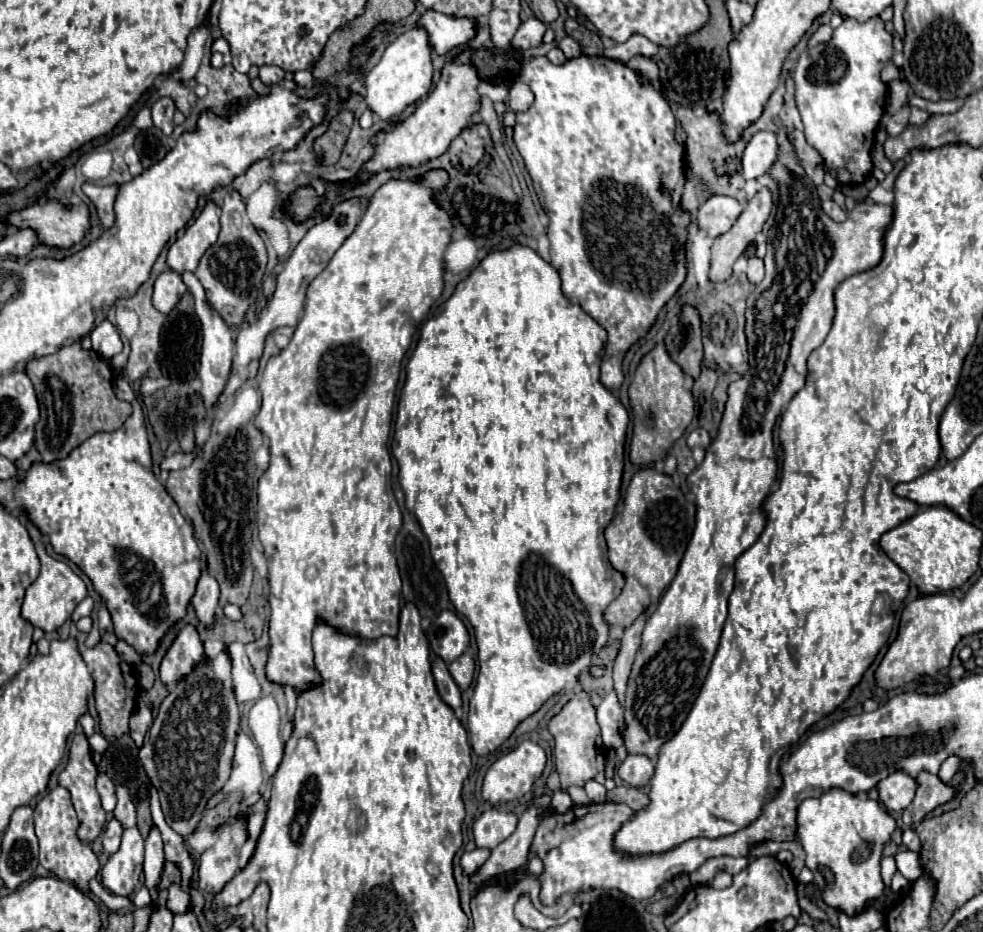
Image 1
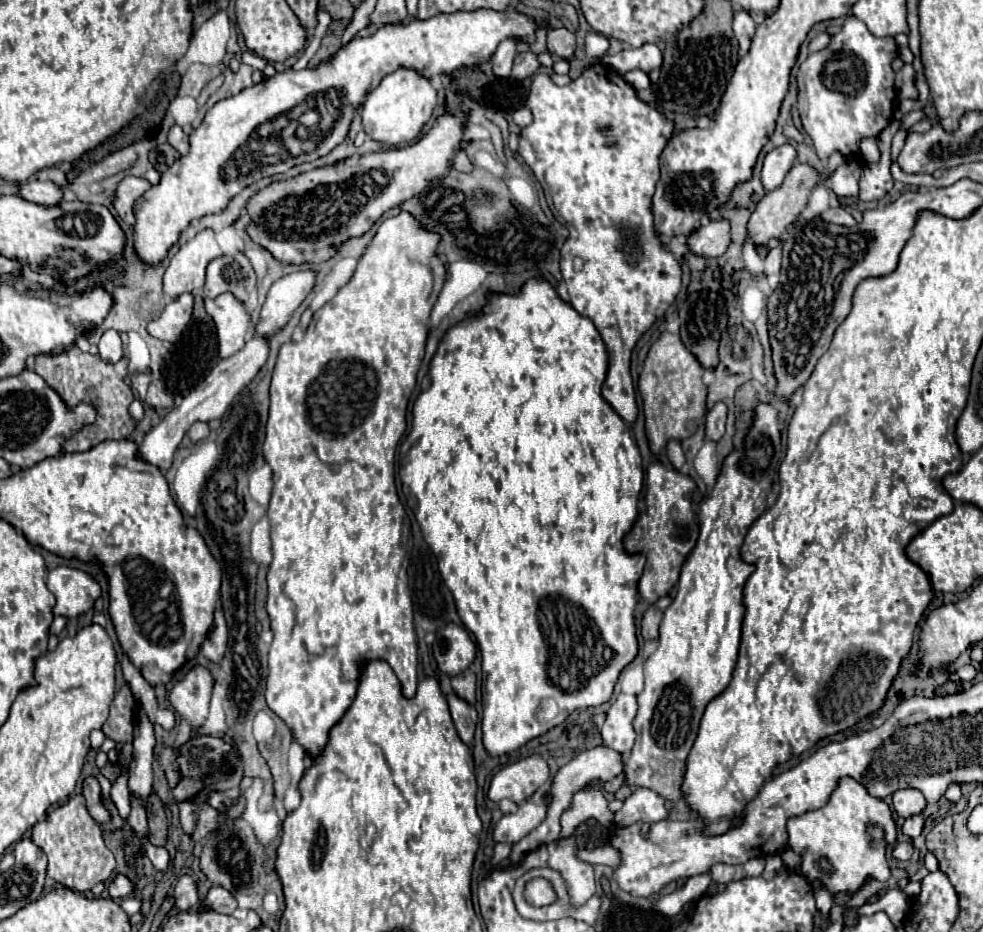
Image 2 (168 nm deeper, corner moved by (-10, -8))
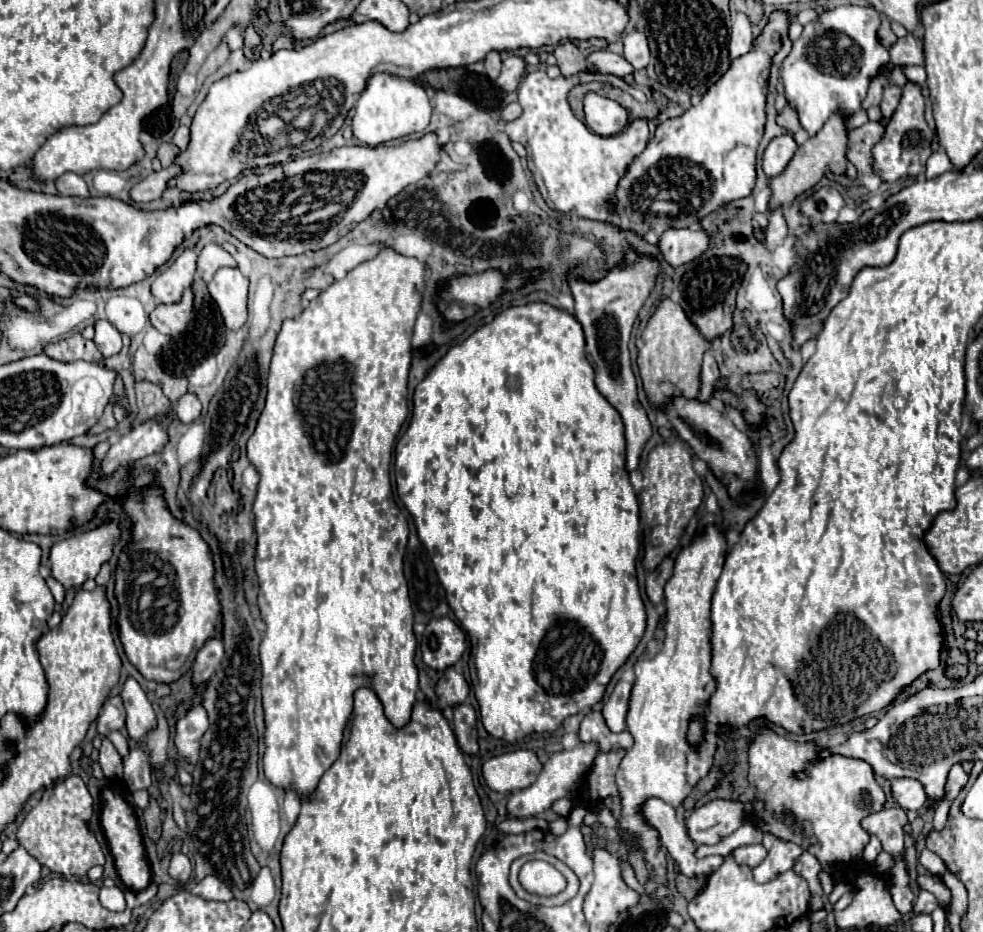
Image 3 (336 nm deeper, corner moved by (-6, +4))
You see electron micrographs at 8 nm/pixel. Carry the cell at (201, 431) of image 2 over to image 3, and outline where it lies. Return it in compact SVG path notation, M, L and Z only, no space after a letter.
M186 392L178 402L176 402L176 414L182 422L194 422L200 416L200 400L196 394Z

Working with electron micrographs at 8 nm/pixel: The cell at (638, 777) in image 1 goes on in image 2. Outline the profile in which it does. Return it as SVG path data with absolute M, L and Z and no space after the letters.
M636 786L630 798L626 798L622 810L614 814L614 822L618 826L642 822L644 832L648 830L652 822L666 820L666 818L668 818L668 810L664 806L664 798L658 792L644 788L644 786Z

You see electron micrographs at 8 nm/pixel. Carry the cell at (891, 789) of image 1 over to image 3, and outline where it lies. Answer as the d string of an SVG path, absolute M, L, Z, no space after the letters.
M914 778L892 780L892 796L904 810L920 810L926 802L924 786Z

